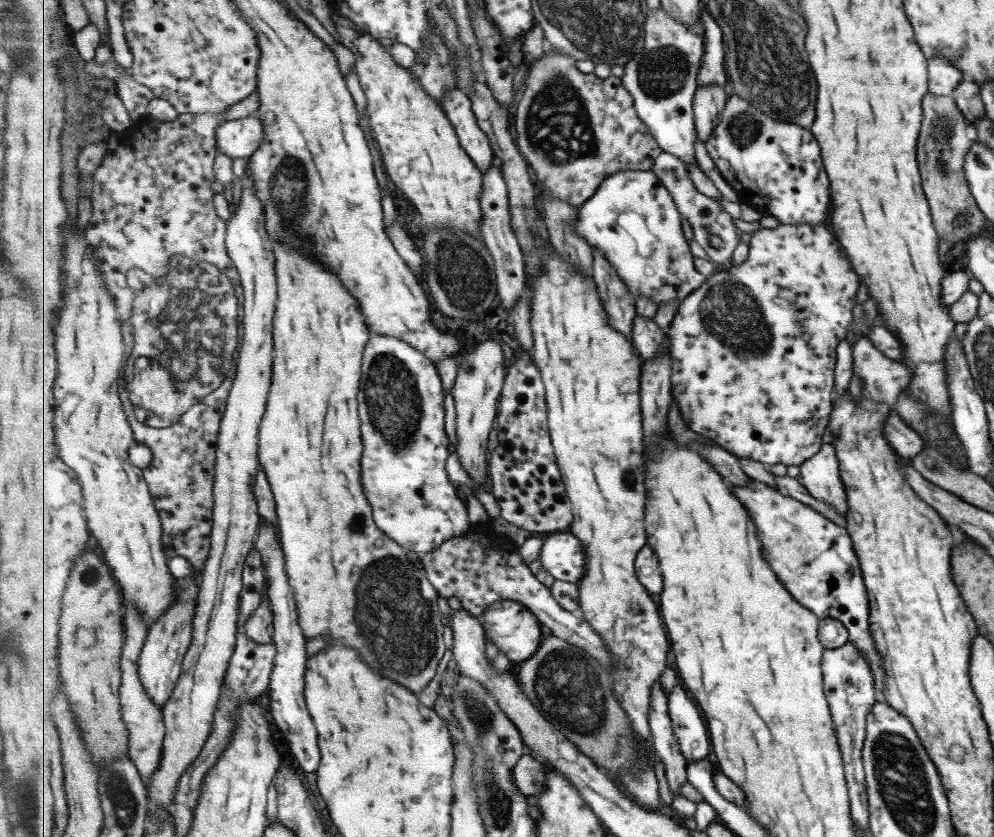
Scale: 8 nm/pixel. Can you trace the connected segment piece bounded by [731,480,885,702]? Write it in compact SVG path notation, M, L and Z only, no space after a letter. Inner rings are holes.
M752 480L749 487L742 488L732 484L731 489L745 503L751 517L755 519L757 533L765 547L765 557L781 577L781 581L805 608L822 619L833 618L845 626L848 642L853 642L867 660L867 666L873 676L873 689L877 695L875 696L877 702L885 702L882 696L885 671L881 665L881 655L871 639L864 577L847 529L817 514L801 500L779 489L775 490L767 484Z

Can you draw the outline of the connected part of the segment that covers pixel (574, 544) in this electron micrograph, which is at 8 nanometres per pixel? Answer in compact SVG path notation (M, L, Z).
M569 531L546 534L539 560L555 579L579 583L587 574L583 541Z

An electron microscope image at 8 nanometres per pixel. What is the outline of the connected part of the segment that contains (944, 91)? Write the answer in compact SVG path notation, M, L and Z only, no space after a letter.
M935 55L927 59L927 91L937 96L950 96L957 82L965 78L949 59Z

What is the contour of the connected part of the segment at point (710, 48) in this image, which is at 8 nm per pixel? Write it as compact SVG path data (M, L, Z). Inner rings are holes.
M702 9L700 14L703 16L703 25L705 25L705 56L703 56L699 74L699 87L709 85L709 83L725 86L728 74L725 64L726 50L723 30L709 14L709 10Z

